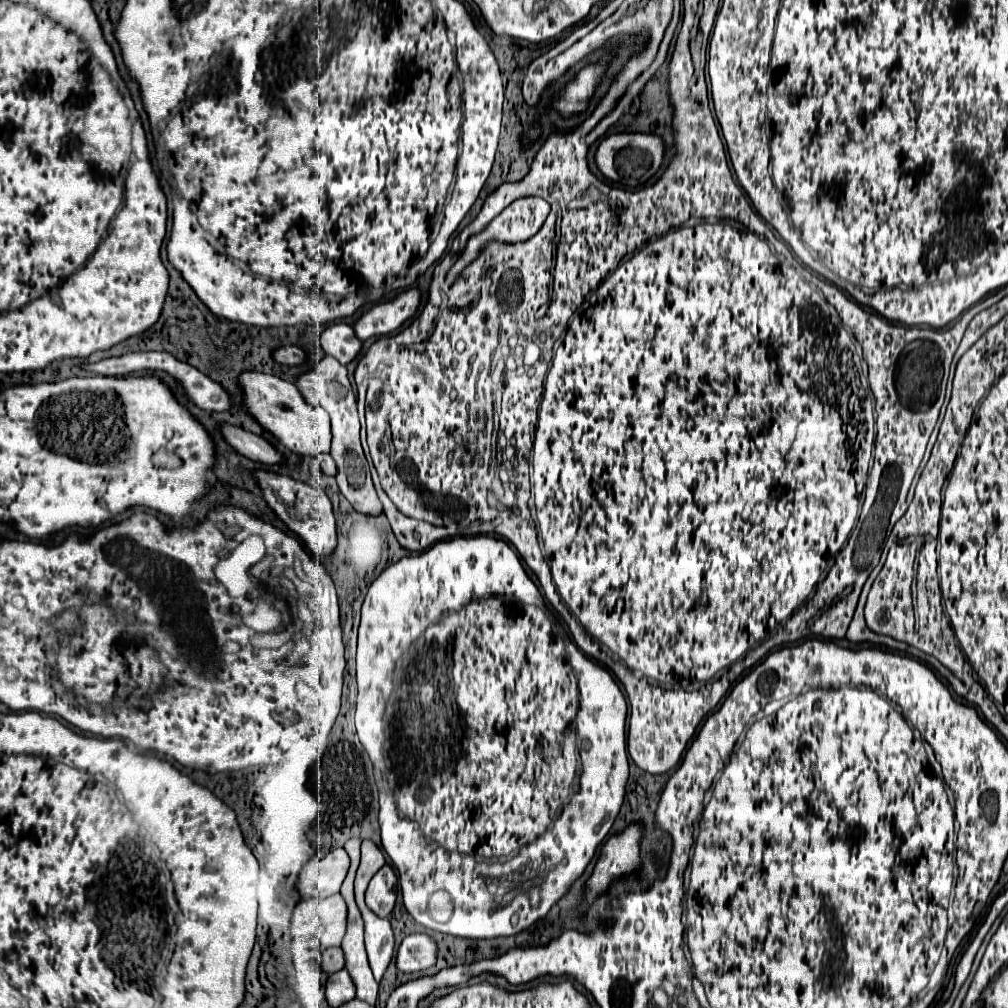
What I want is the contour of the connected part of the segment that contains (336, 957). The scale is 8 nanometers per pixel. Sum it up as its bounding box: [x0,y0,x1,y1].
[318,947,344,973]

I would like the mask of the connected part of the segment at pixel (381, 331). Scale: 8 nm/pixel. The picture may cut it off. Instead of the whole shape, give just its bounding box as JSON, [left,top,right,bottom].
[354,287,422,341]

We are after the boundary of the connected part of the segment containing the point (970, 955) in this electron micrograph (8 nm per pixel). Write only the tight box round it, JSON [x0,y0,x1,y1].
[954,925,991,993]

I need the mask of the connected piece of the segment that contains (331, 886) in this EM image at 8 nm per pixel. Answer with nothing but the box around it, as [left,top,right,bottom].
[298,847,350,897]

